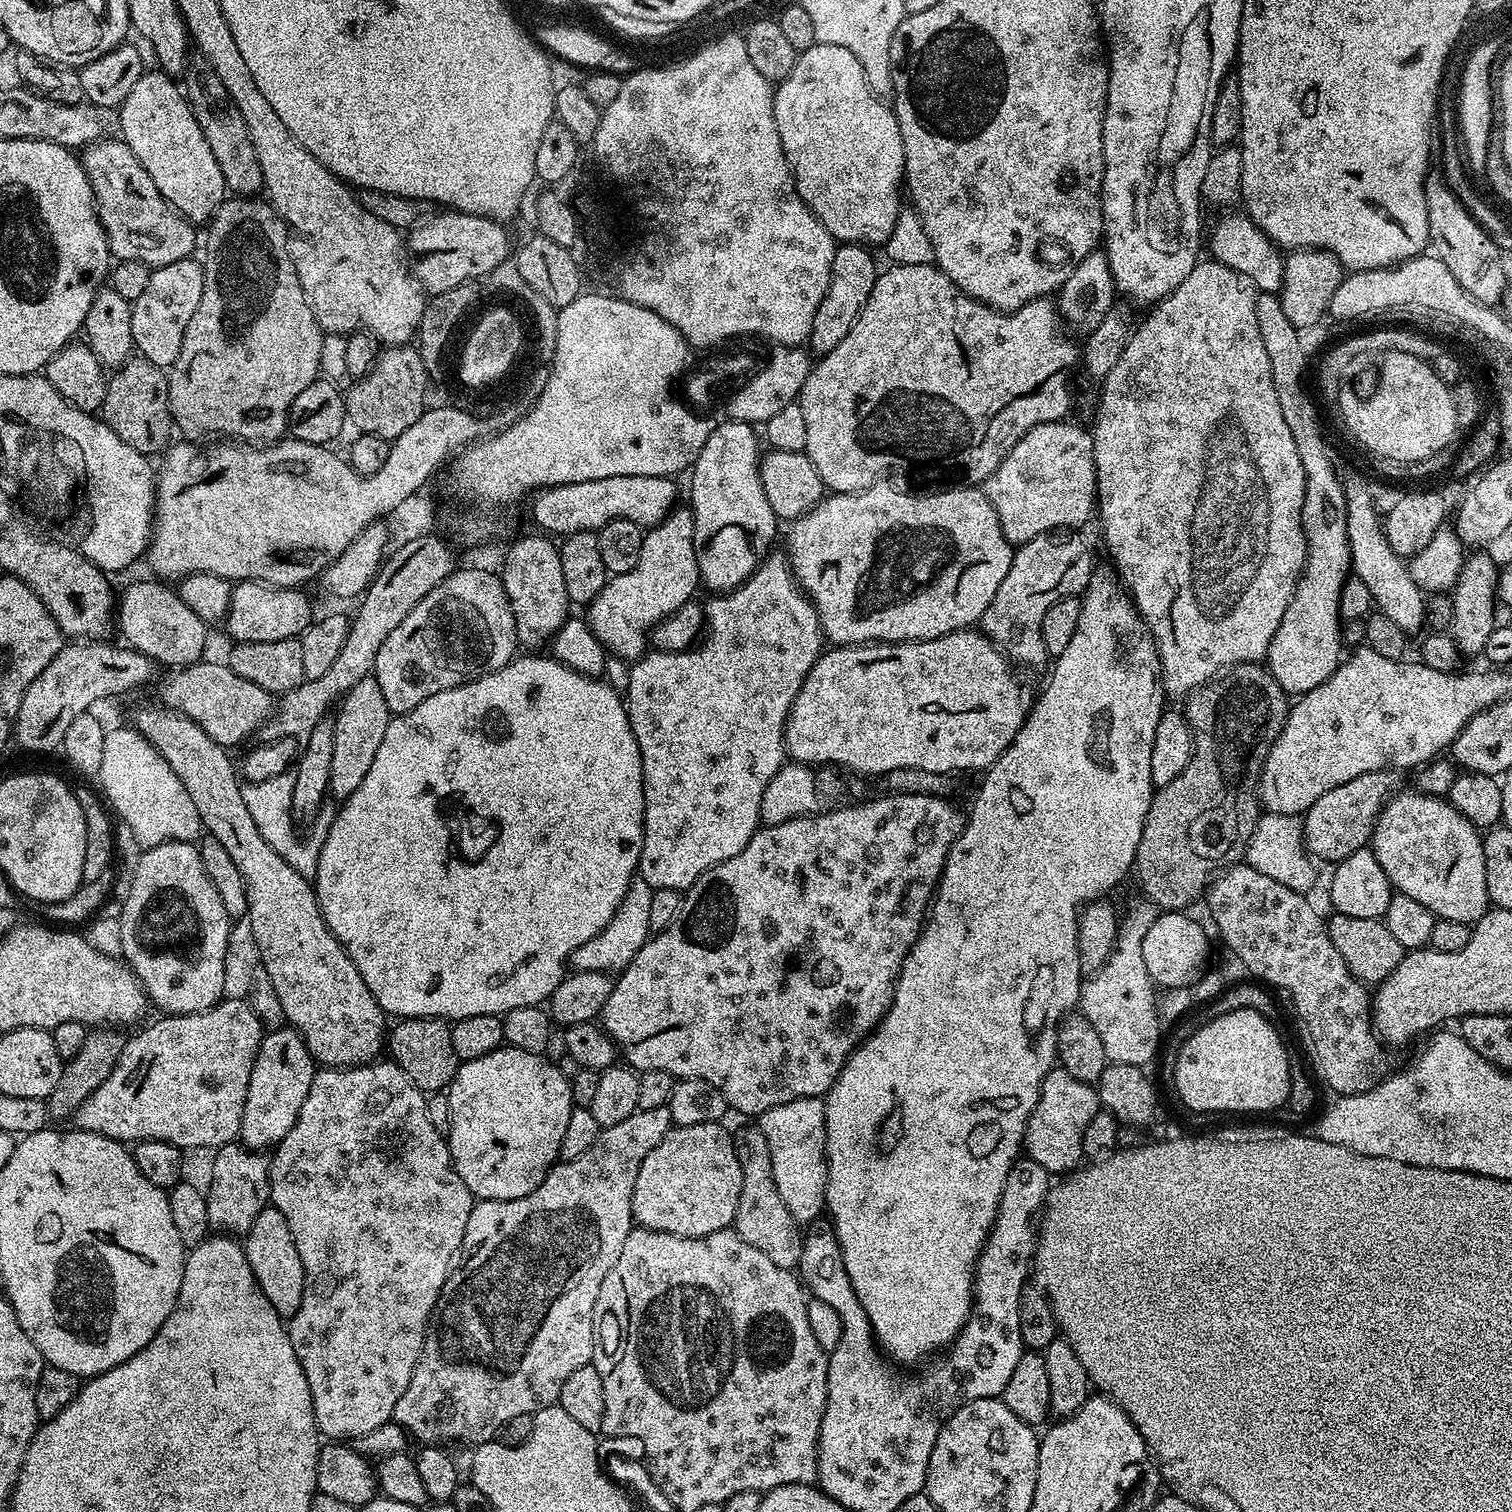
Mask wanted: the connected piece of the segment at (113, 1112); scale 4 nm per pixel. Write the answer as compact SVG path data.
M225 998L206 1012L185 1016L159 1017L137 1036L128 1036L124 1049L106 1082L76 1108L75 1127L81 1132L102 1134L111 1140L170 1142L175 1148L209 1148L233 1143L240 1135L240 1123L246 1106L246 1090L250 1086L250 1070L256 1061L260 1041L266 1029L247 999Z

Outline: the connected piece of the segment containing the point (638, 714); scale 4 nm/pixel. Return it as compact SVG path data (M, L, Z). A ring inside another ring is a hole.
M783 551L775 552L761 559L745 584L740 584L732 592L713 595L712 601L704 604L704 620L706 621L704 644L702 640L689 648L687 652L648 650L629 667L630 684L626 693L628 721L634 730L638 750L642 754L642 770L644 771L644 841L638 876L654 890L657 888L686 890L699 876L706 874L706 870L726 862L726 858L737 856L746 846L746 842L750 842L750 838L761 827L760 807L762 806L762 790L766 790L766 782L770 782L770 778L774 778L774 774L778 774L778 770L786 762L784 724L788 720L792 703L802 682L806 682L806 674L810 674L826 641L820 630L820 619L816 608L805 596L804 589L797 584L787 555Z

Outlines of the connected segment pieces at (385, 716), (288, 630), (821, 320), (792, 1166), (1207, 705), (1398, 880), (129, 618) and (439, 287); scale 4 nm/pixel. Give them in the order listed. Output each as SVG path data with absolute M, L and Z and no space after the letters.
M372 674L348 689L339 701L339 707L340 713L334 716L334 762L330 762L328 786L333 797L347 798L354 794L354 790L358 790L362 778L366 778L370 762L374 762L374 754L378 754L378 746L382 746L390 713L382 694L382 686L378 686L376 677Z
M241 580L233 587L226 625L233 641L278 642L304 635L314 619L312 604L300 588L278 588L258 580Z
M840 244L836 249L830 270L830 286L818 306L818 314L814 314L812 333L806 341L807 347L817 357L830 354L830 350L834 350L834 346L850 334L850 326L854 326L870 290L874 290L878 267L875 258L868 252L871 251L862 244Z
M807 1096L774 1106L760 1113L758 1124L766 1134L766 1142L770 1142L774 1186L778 1186L782 1202L786 1202L786 1210L790 1210L797 1225L811 1225L817 1219L816 1214L825 1209L824 1195L828 1181L824 1100L819 1096Z
M1259 663L1236 664L1233 668L1227 669L1219 678L1210 680L1207 684L1201 684L1200 687L1188 693L1186 703L1188 705L1183 705L1182 711L1185 718L1188 719L1188 725L1192 731L1192 757L1186 766L1186 770L1182 770L1182 774L1178 774L1178 778L1174 778L1174 782L1153 791L1150 810L1146 814L1146 822L1142 830L1140 845L1136 851L1136 863L1134 865L1135 873L1140 874L1140 888L1144 891L1141 893L1160 910L1187 909L1189 907L1187 904L1192 904L1199 896L1201 899L1205 895L1206 889L1217 870L1223 869L1225 866L1231 866L1241 859L1242 853L1250 842L1251 835L1254 834L1255 824L1259 822L1262 815L1262 805L1258 791L1260 771L1266 762L1270 746L1276 741L1278 734L1284 728L1290 707L1290 696L1289 693L1282 690L1282 686L1278 686L1278 682L1272 677L1272 673L1268 671L1267 667L1261 666Z
M1400 790L1388 797L1372 831L1370 847L1374 858L1378 860L1378 866L1386 870L1386 878L1390 878L1396 892L1406 894L1406 898L1414 898L1414 902L1422 902L1422 906L1439 919L1475 925L1490 910L1481 829L1471 824L1447 799L1423 790L1415 791Z
M151 579L140 580L137 584L130 585L125 590L124 596L122 592L122 595L119 597L118 628L124 631L124 636L128 639L125 641L135 648L136 651L149 656L157 665L187 666L197 663L203 657L200 655L203 654L204 647L208 644L209 625L204 624L202 618L198 618L198 614L194 614L194 610L190 610L190 606L186 606L186 602L182 602L180 593L175 587L169 586L159 579Z
M440 210L437 216L421 219L406 236L407 251L420 256L416 264L414 260L414 276L421 289L433 297L468 281L479 281L482 276L491 277L510 256L508 232L504 228L507 227L501 221L455 210Z

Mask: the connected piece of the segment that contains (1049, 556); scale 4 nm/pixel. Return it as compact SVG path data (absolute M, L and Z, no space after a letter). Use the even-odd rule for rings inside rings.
M1043 532L1013 551L1010 570L1002 578L1002 586L998 586L998 594L994 594L994 602L990 602L982 621L988 639L1002 646L1013 665L1036 668L1049 663L1046 642L1042 642L1042 618L1046 618L1046 610L1062 598L1080 596L1090 582L1094 571L1092 552L1078 533Z

